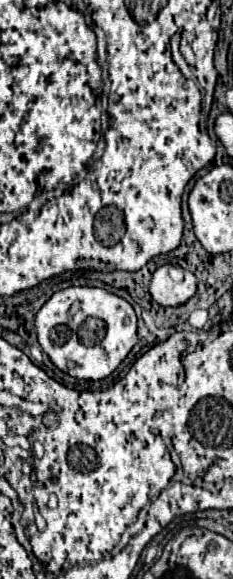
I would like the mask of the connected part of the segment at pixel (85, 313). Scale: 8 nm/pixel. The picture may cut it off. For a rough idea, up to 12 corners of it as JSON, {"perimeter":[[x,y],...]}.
{"perimeter":[[100,287],[36,315],[52,363],[106,379],[136,343],[132,305]]}

